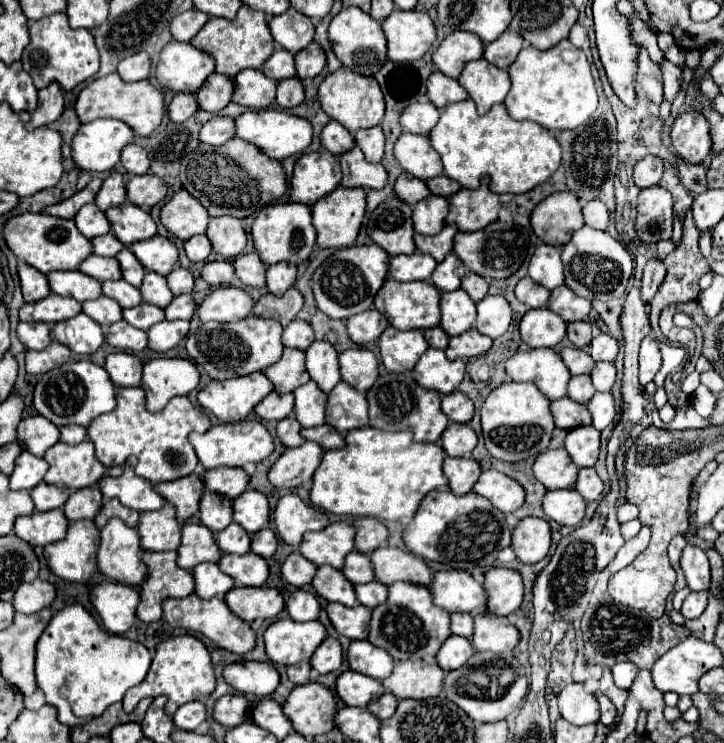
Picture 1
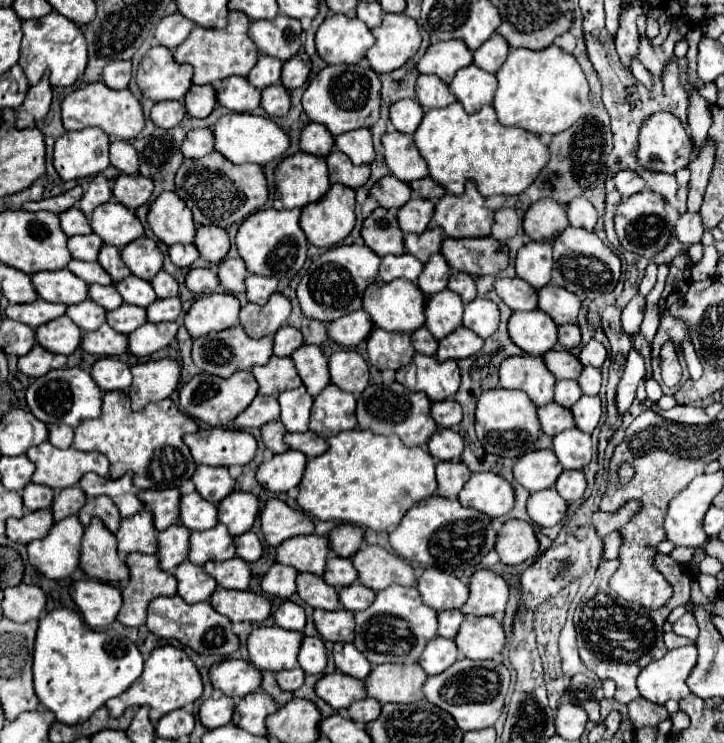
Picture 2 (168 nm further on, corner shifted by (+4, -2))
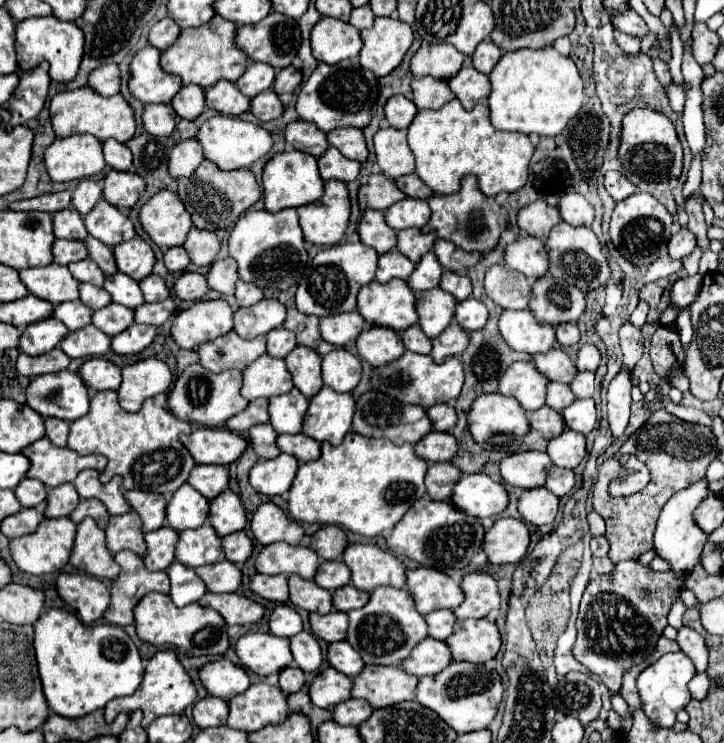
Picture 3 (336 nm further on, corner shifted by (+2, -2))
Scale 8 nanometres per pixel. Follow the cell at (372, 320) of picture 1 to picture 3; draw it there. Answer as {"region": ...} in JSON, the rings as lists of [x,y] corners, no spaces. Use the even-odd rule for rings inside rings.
{"region":[[[351,311],[351,313],[339,313],[335,317],[325,317],[321,319],[319,325],[323,341],[335,347],[345,347],[359,337],[359,333],[365,327],[365,319],[357,311]]]}

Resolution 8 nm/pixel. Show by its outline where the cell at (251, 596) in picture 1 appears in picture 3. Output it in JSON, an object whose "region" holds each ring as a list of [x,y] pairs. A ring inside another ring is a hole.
{"region":[[[205,593],[199,603],[219,611],[227,625],[251,625],[257,623],[265,613],[257,601],[247,599],[241,593]]]}

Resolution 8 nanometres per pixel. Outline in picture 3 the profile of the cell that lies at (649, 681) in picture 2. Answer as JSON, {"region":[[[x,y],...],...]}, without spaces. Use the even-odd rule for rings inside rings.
{"region":[[[683,651],[667,653],[663,657],[659,657],[653,665],[649,665],[639,675],[637,687],[639,687],[641,699],[643,699],[643,711],[655,727],[673,727],[677,711],[681,711],[691,701],[687,683],[691,681],[693,675],[695,675],[695,665]]]}

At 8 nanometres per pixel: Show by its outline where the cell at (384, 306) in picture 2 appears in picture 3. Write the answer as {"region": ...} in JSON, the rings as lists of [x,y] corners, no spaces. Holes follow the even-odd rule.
{"region":[[[391,279],[385,285],[377,281],[365,285],[357,297],[357,311],[367,323],[389,327],[397,333],[419,321],[415,293],[403,279]]]}

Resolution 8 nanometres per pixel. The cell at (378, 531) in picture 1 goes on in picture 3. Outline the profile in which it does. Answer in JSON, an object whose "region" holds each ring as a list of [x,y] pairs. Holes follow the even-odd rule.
{"region":[[[327,525],[321,527],[309,541],[309,545],[317,551],[317,555],[321,559],[339,559],[345,551],[347,543],[347,535],[343,529],[339,529],[337,525]]]}

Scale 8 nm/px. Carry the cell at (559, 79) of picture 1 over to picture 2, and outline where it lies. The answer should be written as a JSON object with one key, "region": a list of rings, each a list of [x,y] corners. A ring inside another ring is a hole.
{"region":[[[557,45],[541,51],[511,49],[501,69],[495,73],[499,87],[495,91],[493,107],[499,123],[507,127],[523,127],[535,135],[561,133],[569,129],[581,115],[589,101],[589,85],[577,59]]]}

